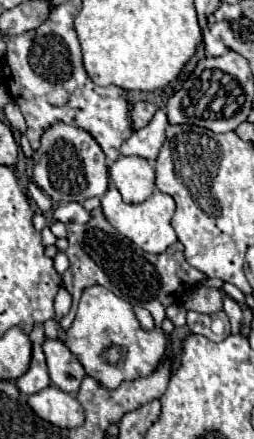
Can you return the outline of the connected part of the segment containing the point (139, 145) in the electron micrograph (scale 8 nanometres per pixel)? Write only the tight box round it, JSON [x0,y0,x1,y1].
[121,109,167,163]

